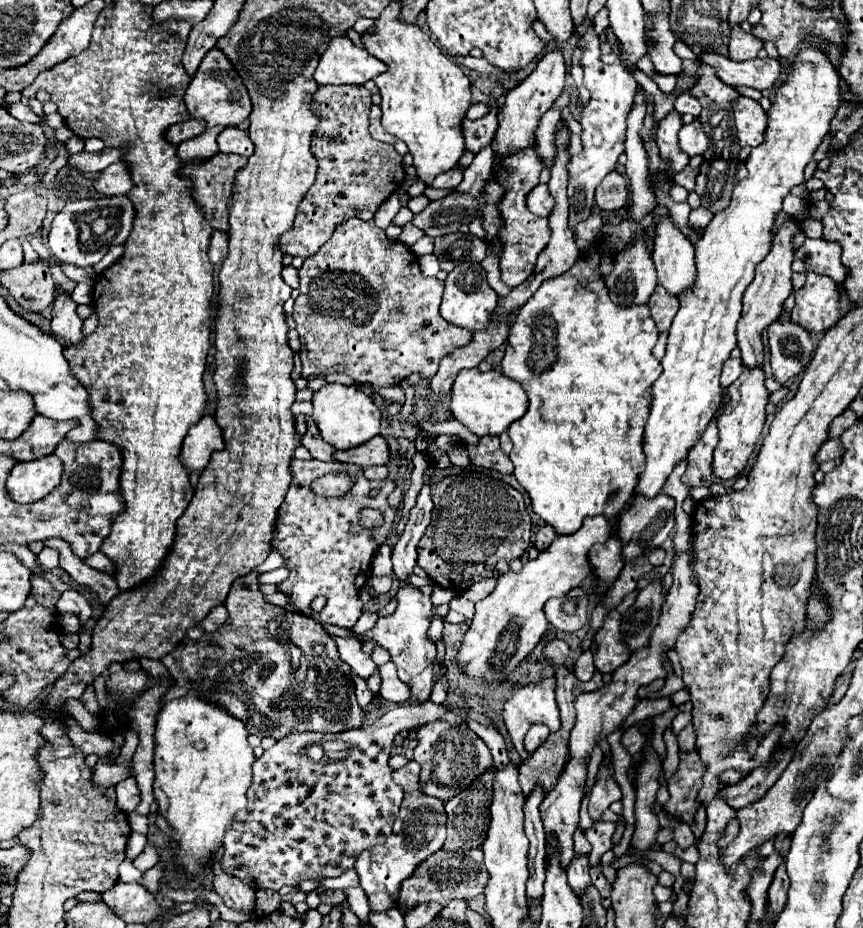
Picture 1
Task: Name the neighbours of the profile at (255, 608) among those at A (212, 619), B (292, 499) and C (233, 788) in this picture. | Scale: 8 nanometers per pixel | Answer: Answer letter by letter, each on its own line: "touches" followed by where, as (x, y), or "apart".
A: touches (223, 622)
B: touches (305, 614)
C: touches (214, 702)

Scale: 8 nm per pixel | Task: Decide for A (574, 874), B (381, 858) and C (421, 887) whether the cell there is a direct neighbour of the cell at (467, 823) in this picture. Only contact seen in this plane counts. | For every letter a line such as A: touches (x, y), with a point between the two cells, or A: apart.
A: apart
B: touches (446, 825)
C: touches (461, 849)

